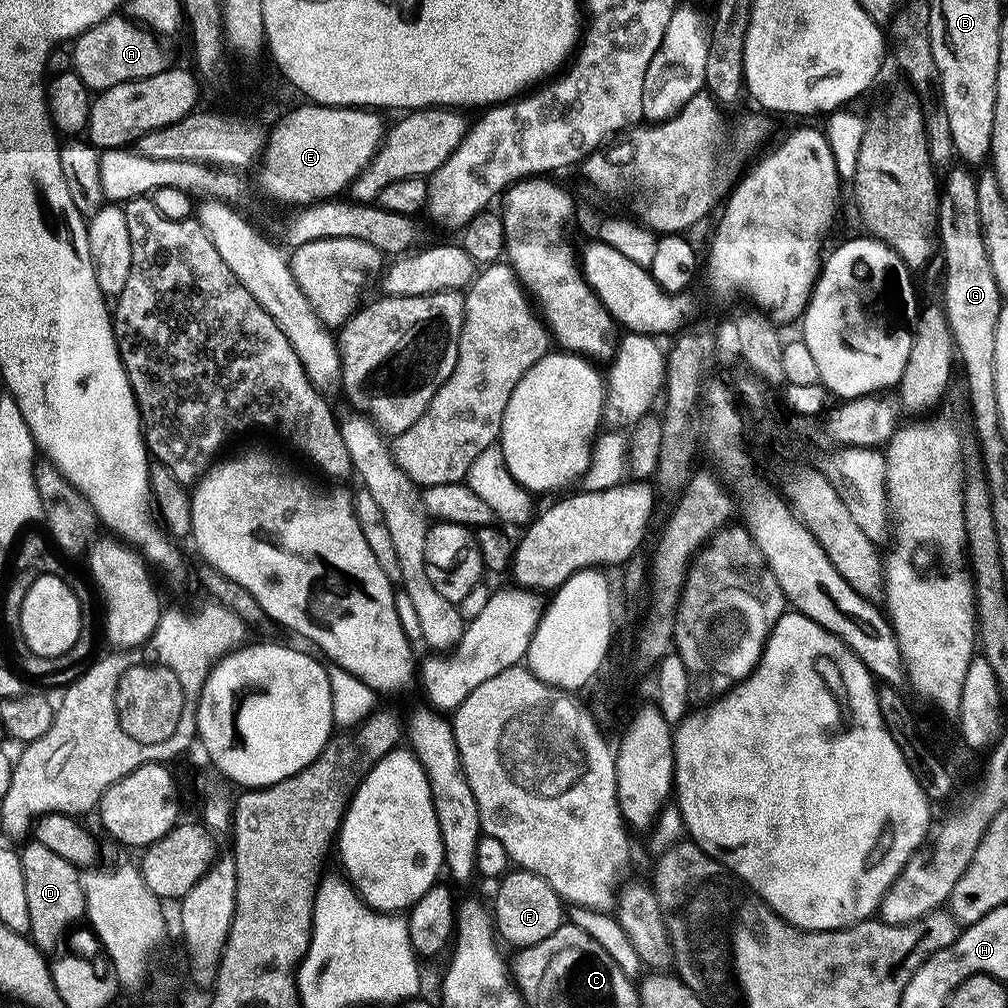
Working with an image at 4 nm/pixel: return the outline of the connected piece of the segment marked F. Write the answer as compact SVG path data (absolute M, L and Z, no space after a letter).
M512 870L499 881L498 886L500 889L496 892L496 908L494 904L494 926L505 945L513 944L516 950L533 948L538 946L538 942L546 942L550 934L558 934L558 930L564 927L565 901L560 899L546 878L538 878L538 874L533 872Z

